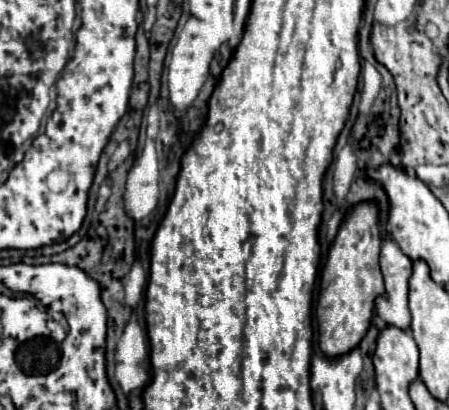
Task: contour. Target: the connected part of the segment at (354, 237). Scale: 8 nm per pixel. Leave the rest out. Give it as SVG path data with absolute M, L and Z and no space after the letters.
M377 201L355 203L331 243L323 273L317 303L319 345L327 357L337 357L355 349L365 337L369 321L375 311L375 299L385 293L383 275L379 271L381 231L379 231L379 205Z

